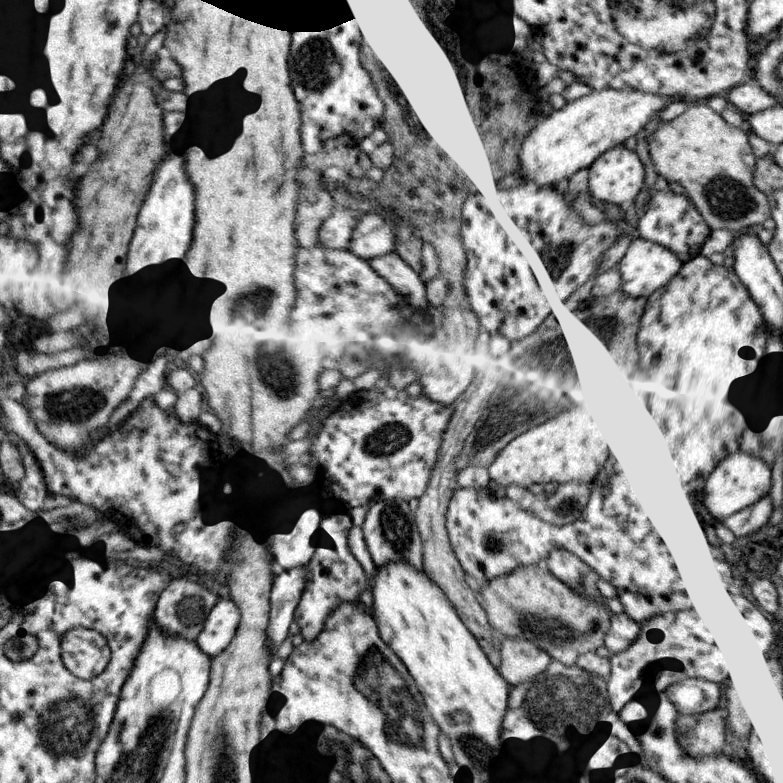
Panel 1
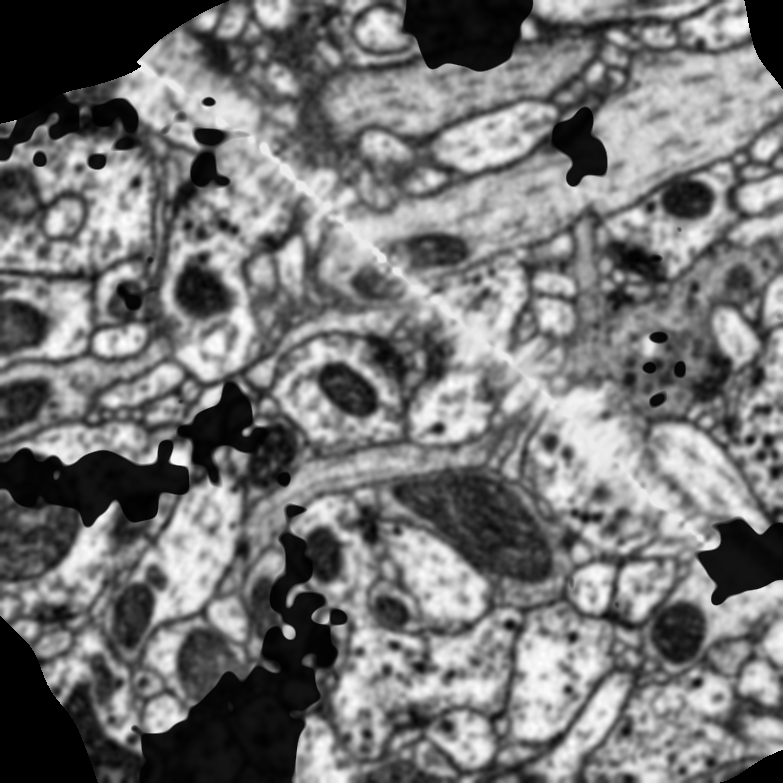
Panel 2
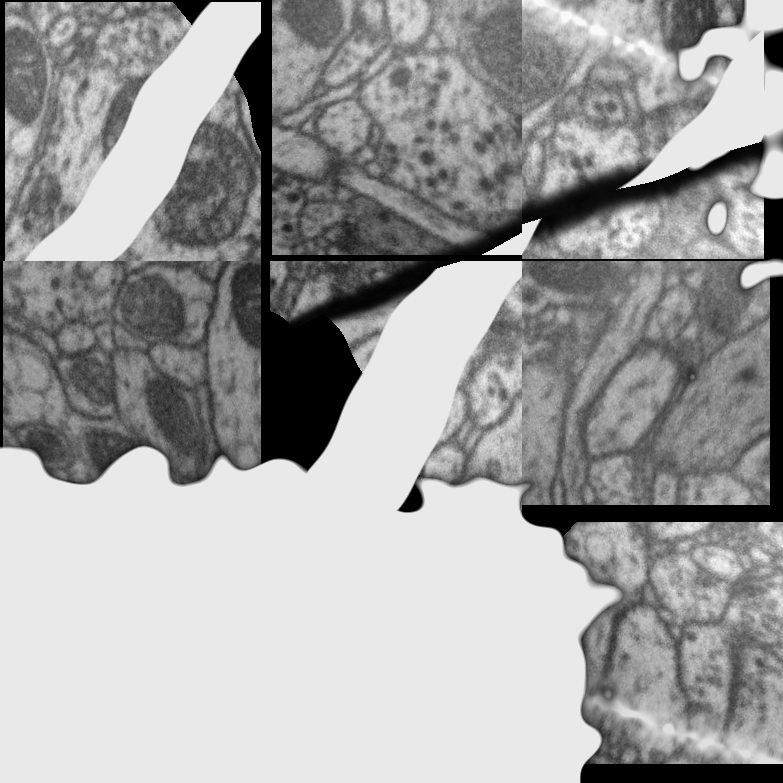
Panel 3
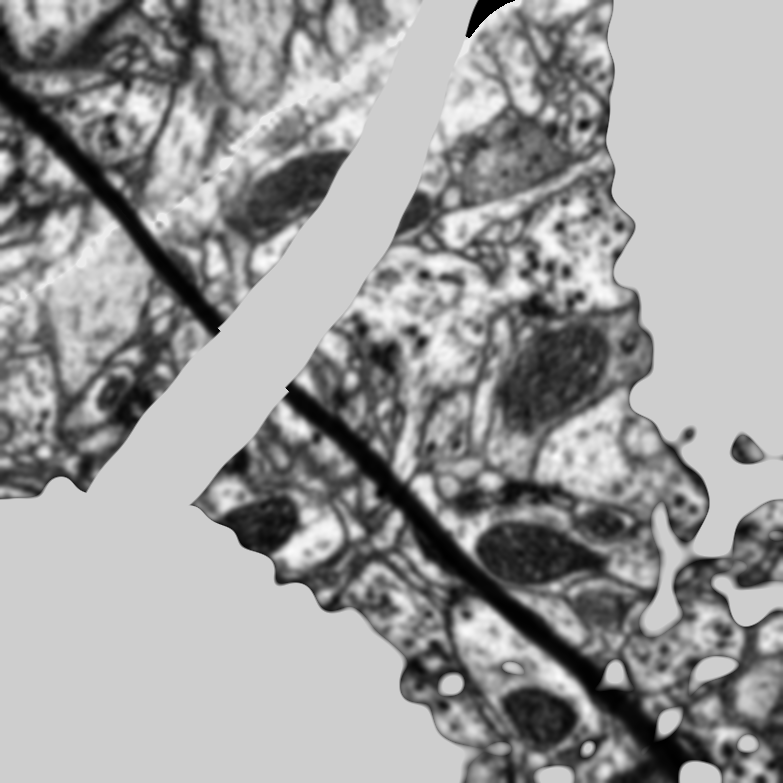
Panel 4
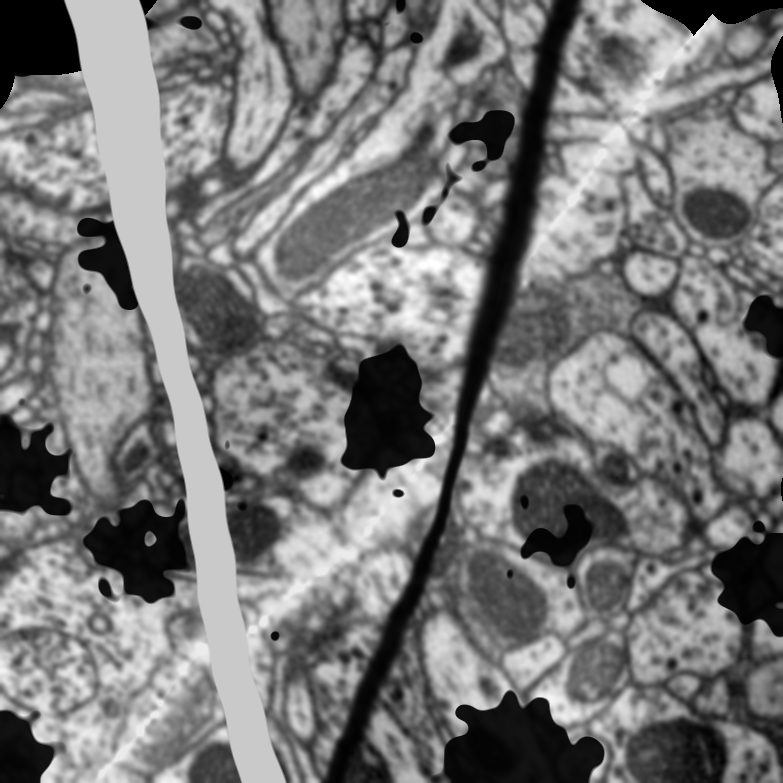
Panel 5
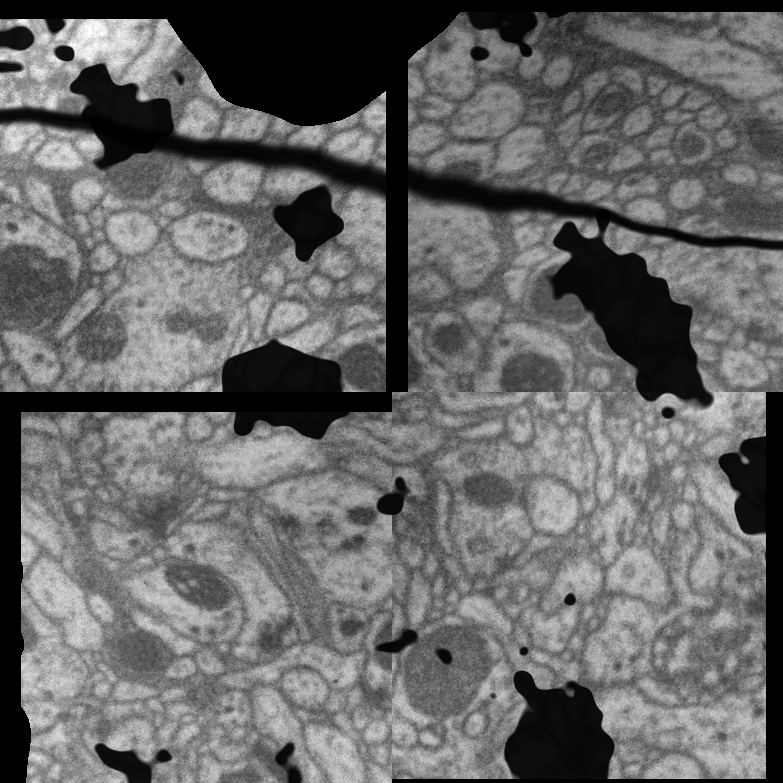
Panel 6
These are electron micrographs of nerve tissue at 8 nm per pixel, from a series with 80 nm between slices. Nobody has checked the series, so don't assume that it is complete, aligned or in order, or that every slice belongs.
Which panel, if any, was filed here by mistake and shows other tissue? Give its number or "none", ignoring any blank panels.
6

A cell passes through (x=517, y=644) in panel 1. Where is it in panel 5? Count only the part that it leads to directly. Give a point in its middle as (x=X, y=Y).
(x=524, y=666)

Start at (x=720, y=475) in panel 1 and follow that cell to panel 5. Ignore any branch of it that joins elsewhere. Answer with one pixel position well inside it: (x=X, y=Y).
(x=752, y=461)

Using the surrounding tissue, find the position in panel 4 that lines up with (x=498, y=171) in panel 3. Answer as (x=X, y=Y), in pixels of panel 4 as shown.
(x=538, y=261)

